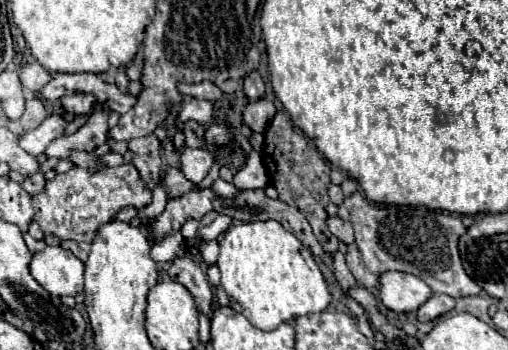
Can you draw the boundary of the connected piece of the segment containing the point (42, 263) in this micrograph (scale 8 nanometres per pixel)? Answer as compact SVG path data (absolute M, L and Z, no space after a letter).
M46 247L30 261L32 277L52 295L76 295L84 289L84 263L62 247Z

